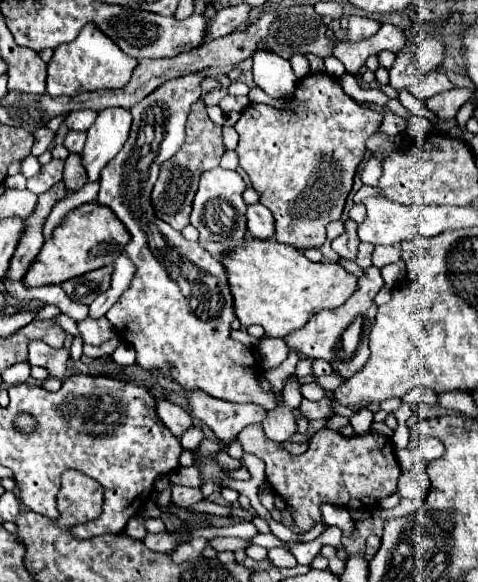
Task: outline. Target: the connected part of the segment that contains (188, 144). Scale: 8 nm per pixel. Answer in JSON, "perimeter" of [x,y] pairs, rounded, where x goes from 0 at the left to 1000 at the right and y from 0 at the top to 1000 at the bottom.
{"perimeter":[[[418,170],[414,177],[406,177],[406,184],[397,184],[385,249],[377,253],[377,259],[364,270],[356,270],[347,280],[339,280],[331,314],[322,318],[322,328],[314,332],[314,349],[318,349],[331,376],[347,380],[351,387],[360,387],[372,397],[393,387],[393,369],[402,363],[402,338],[414,325],[414,308],[427,294],[456,287],[464,263],[469,263],[464,218],[439,208],[439,201],[427,187],[427,174]]]}

